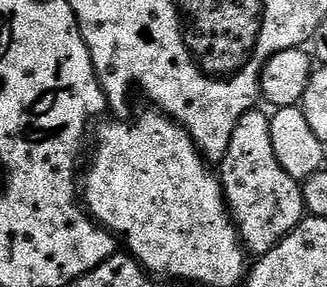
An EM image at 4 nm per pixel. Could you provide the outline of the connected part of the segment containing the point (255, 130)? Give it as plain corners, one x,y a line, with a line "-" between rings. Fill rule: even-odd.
250,110
238,121
238,129
234,129
230,137
230,149
226,149
226,157
218,164
232,222
240,232
245,252
256,257
277,247
306,215
301,184
278,165
274,145
270,142
270,115
267,110
260,110

